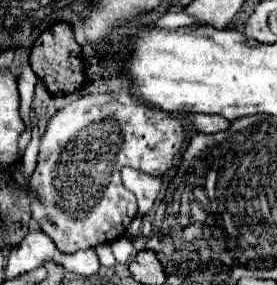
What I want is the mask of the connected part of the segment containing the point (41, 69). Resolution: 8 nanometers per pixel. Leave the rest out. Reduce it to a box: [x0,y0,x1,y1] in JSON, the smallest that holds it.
[29,22,85,96]

